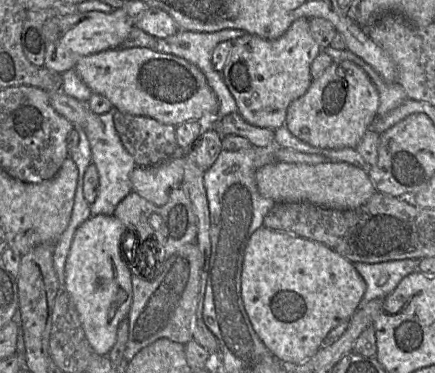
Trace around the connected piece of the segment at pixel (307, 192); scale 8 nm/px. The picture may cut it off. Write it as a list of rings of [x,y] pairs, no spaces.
[[[275,161],[256,172],[259,192],[276,203],[309,202],[330,209],[354,209],[366,203],[376,189],[366,169],[346,162],[310,165]]]

